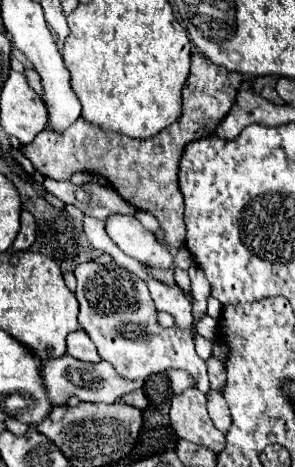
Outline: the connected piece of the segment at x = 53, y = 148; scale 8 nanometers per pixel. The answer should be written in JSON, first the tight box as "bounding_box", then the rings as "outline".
{"bounding_box":[20,52,242,248],"outline":[[[196,52],[192,54],[190,74],[182,88],[182,116],[156,136],[136,140],[124,134],[106,132],[104,128],[78,118],[76,124],[72,124],[72,128],[64,134],[56,134],[52,130],[40,132],[40,136],[36,136],[32,144],[22,144],[20,152],[34,164],[36,172],[52,180],[70,180],[74,172],[104,176],[128,204],[158,218],[168,246],[182,248],[186,242],[186,226],[184,196],[178,184],[178,170],[184,148],[190,142],[208,138],[216,132],[218,124],[234,106],[242,80],[242,74],[226,72],[224,68],[216,66],[212,60]]]}

